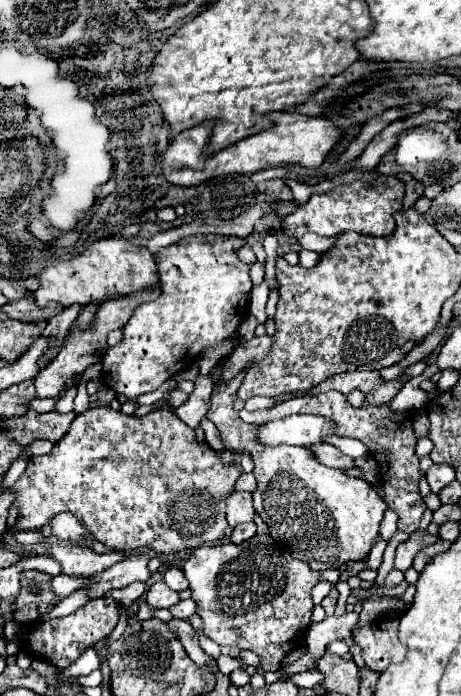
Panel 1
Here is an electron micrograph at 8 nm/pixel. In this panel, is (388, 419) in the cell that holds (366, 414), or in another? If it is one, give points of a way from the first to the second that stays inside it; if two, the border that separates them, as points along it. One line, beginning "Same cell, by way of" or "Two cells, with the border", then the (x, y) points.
Same cell, by way of (367, 419)

